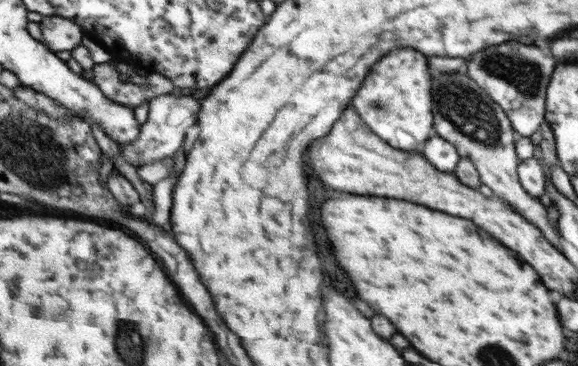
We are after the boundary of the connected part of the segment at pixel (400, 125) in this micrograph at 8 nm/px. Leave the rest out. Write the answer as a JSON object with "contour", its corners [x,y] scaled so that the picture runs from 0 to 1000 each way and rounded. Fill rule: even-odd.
{"contour":[[[687,134],[680,150],[666,150],[659,172],[645,183],[638,216],[630,216],[625,260],[609,270],[607,287],[616,295],[631,336],[670,393],[694,413],[732,415],[735,391],[753,372],[749,358],[749,306],[746,265],[746,205],[739,161],[732,145],[715,134]]]}

